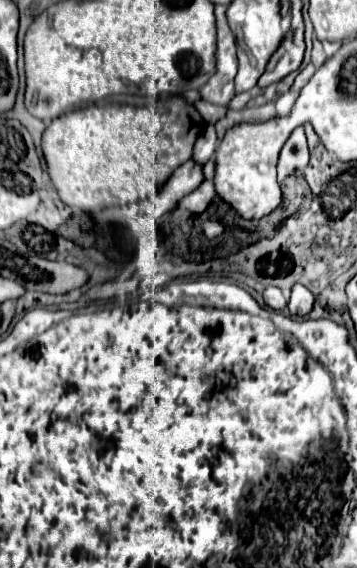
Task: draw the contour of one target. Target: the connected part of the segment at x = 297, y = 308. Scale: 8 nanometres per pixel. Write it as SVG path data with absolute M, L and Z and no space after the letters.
M294 285L292 289L292 297L288 301L288 311L292 315L300 315L300 317L306 317L310 311L312 311L312 305L314 305L314 295L304 287L304 285Z

